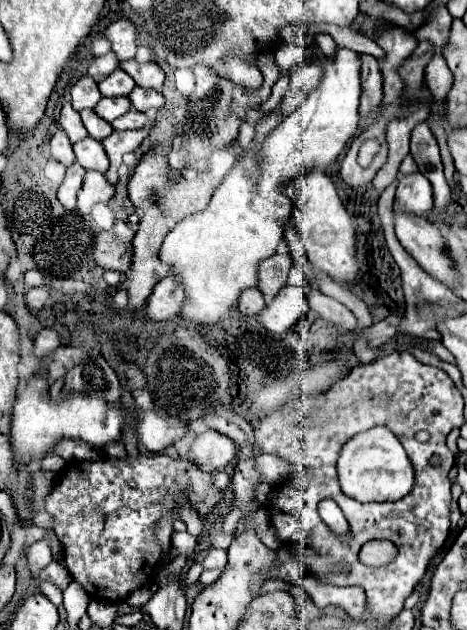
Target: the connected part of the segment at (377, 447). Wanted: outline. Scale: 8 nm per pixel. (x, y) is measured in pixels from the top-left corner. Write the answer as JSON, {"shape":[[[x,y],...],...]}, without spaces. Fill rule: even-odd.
{"shape":[[[374,427],[354,435],[342,449],[338,459],[342,491],[362,503],[368,501],[398,501],[414,485],[414,469],[404,447],[386,427]]]}

